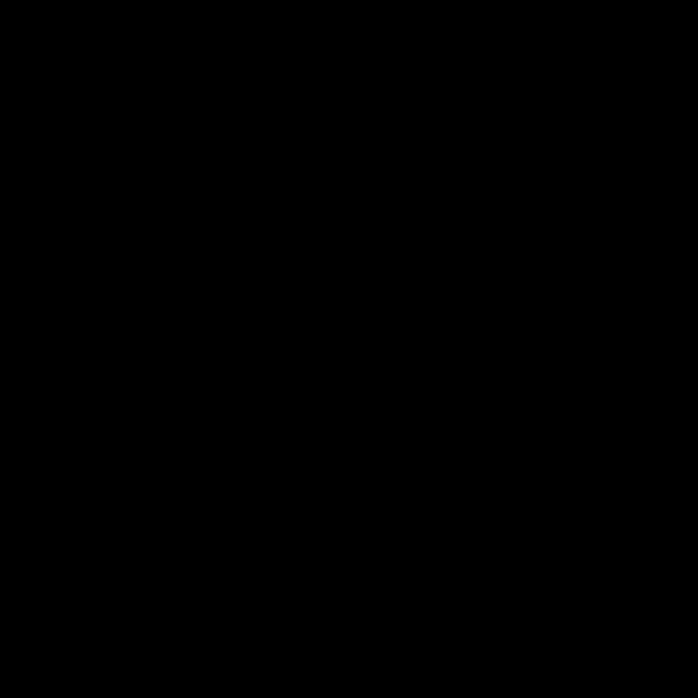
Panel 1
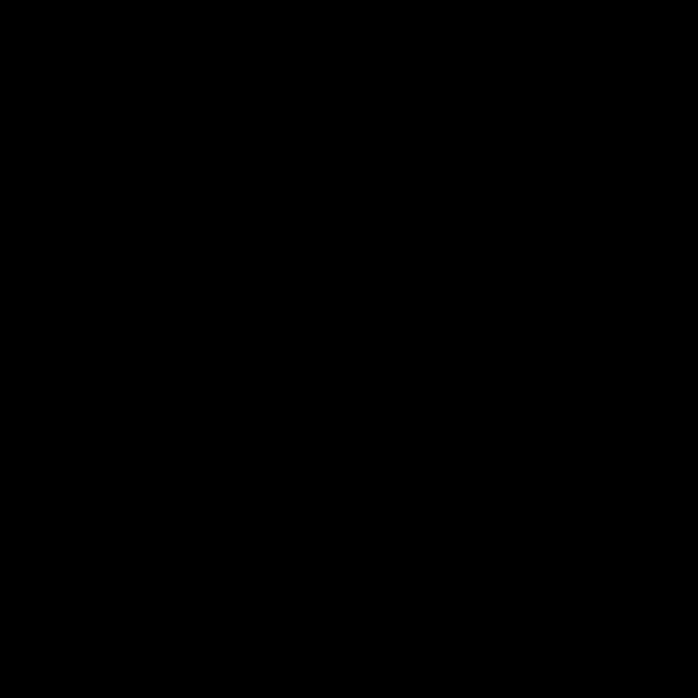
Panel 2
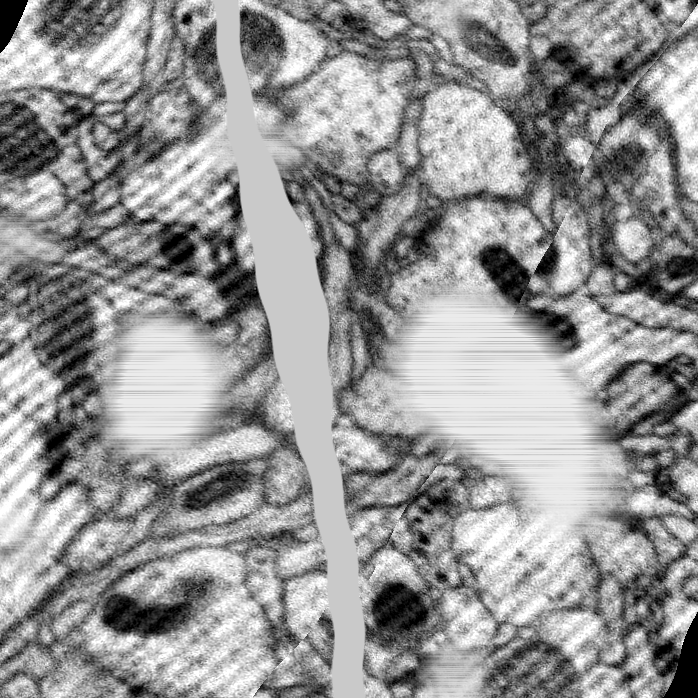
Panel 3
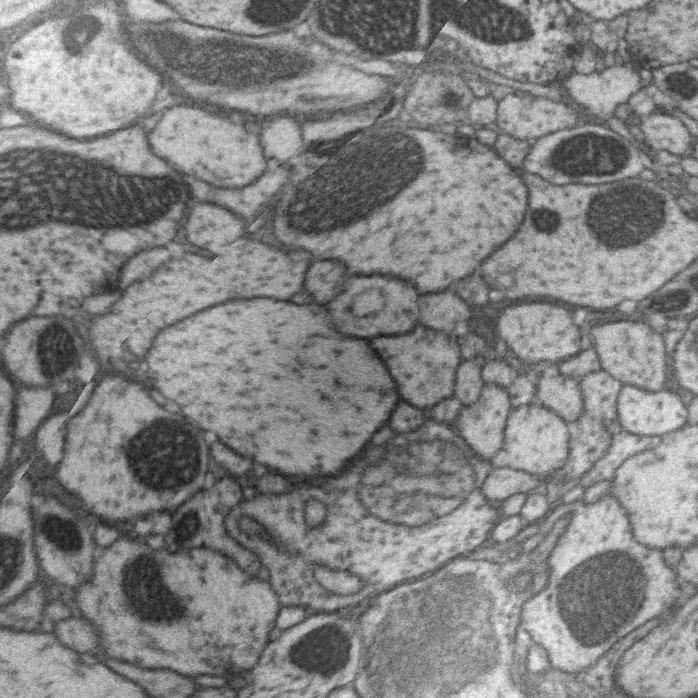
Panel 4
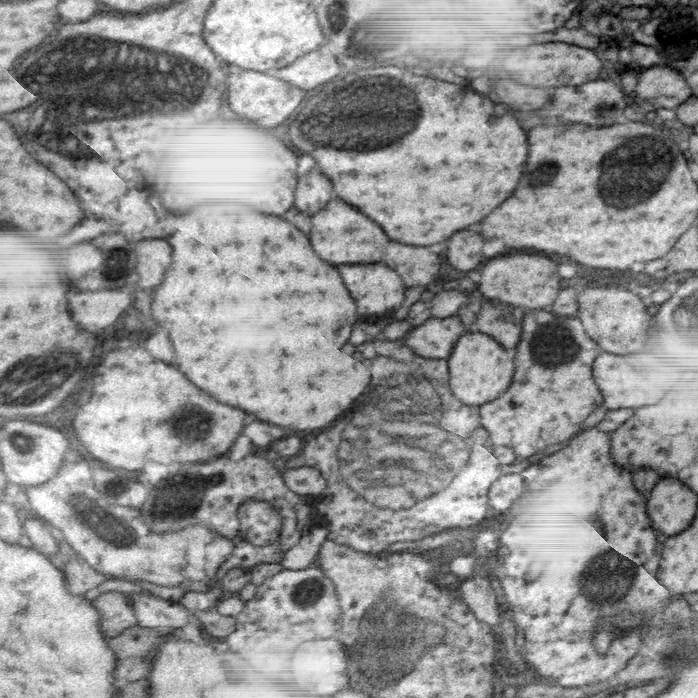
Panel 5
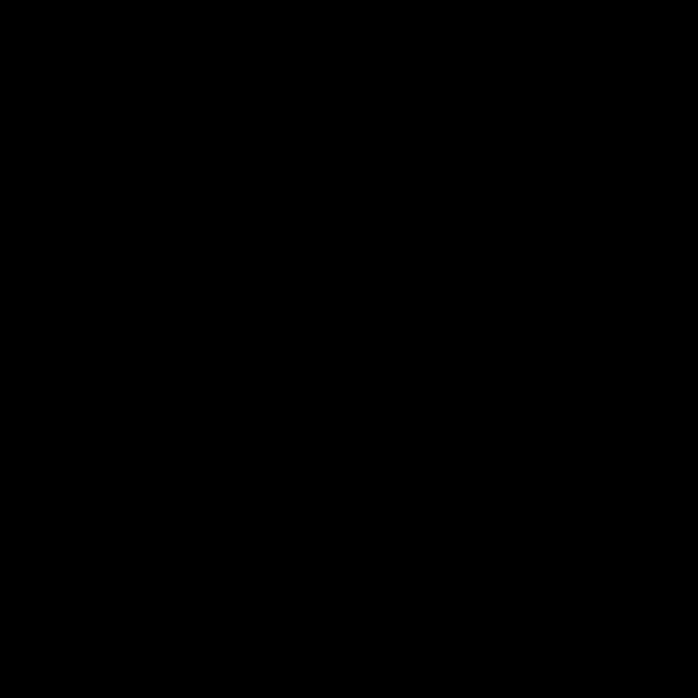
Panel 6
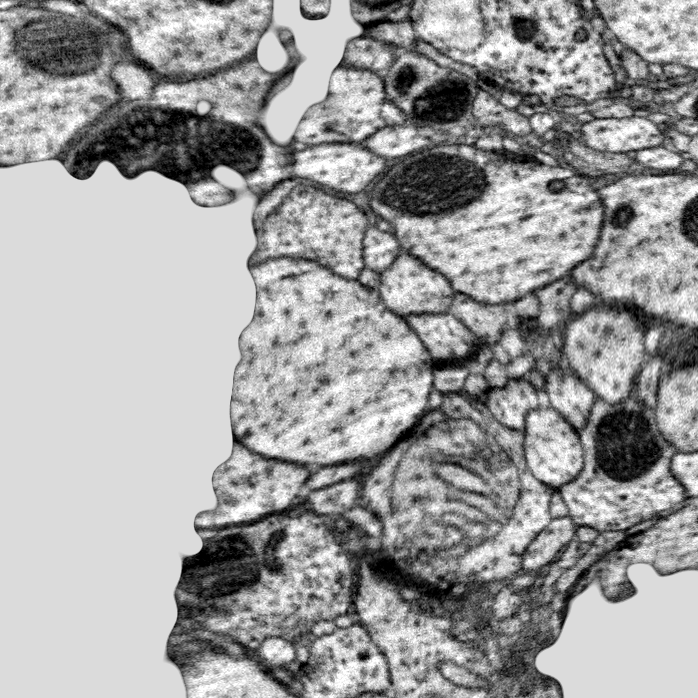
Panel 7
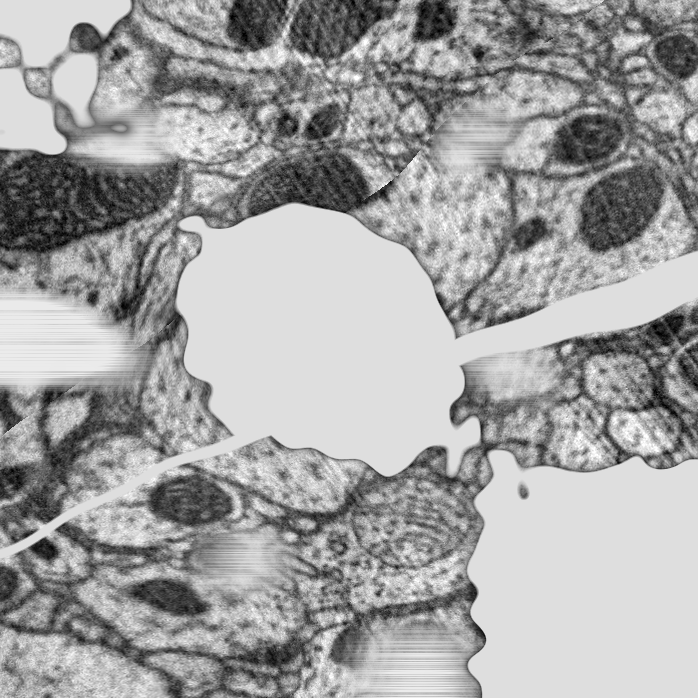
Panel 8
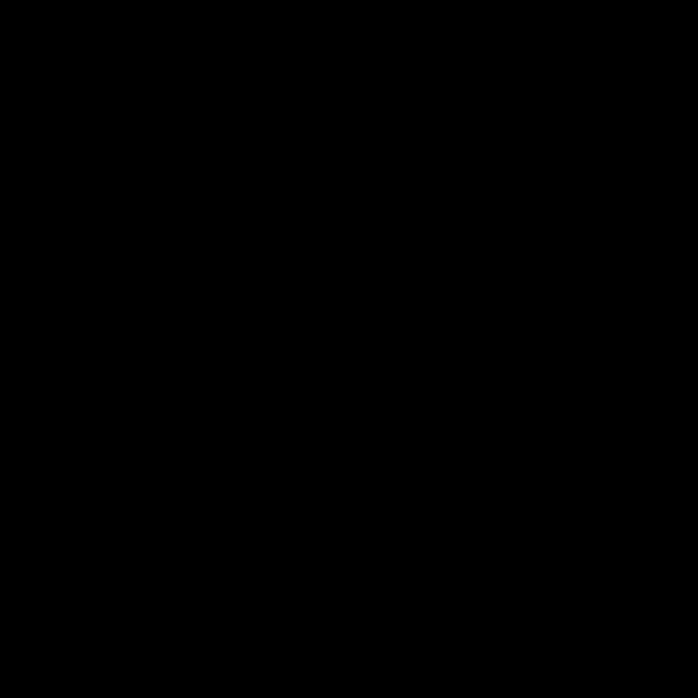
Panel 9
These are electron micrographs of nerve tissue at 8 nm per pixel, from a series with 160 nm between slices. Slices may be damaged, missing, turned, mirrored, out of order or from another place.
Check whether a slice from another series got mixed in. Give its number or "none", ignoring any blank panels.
3

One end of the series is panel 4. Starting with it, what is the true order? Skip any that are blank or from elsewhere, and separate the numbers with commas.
4, 8, 5, 7

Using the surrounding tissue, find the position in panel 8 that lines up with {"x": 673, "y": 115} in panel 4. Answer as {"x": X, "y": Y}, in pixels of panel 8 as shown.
{"x": 676, "y": 95}

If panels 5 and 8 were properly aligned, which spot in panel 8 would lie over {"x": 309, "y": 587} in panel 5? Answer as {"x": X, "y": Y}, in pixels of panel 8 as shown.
{"x": 349, "y": 638}

